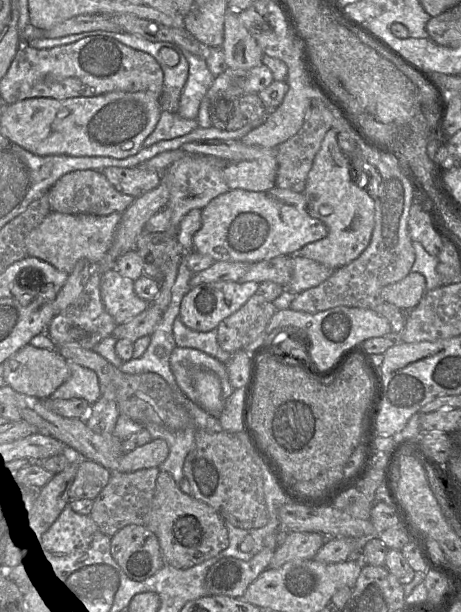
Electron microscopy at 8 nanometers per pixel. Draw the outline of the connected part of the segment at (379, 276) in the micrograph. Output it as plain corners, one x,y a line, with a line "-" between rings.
364,144
357,145
363,151
363,171
367,175
365,189
373,199
375,207
370,243
358,258
336,269
324,282
295,295
289,309
309,314
338,306
371,309
388,320
392,334
399,335
405,326
406,314
384,301
380,293
385,286
400,281
413,271
415,254
408,232
413,191
395,154
385,150
377,151

